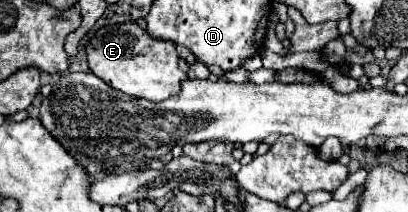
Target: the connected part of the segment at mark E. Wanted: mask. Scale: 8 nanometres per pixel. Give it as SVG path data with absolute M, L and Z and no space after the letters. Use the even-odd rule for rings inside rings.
M134 20L124 24L106 24L98 28L88 40L86 60L90 70L108 86L128 96L146 98L152 102L160 102L174 96L188 72L186 60L178 56L176 46L172 42L160 42L150 38L148 32L142 30Z

